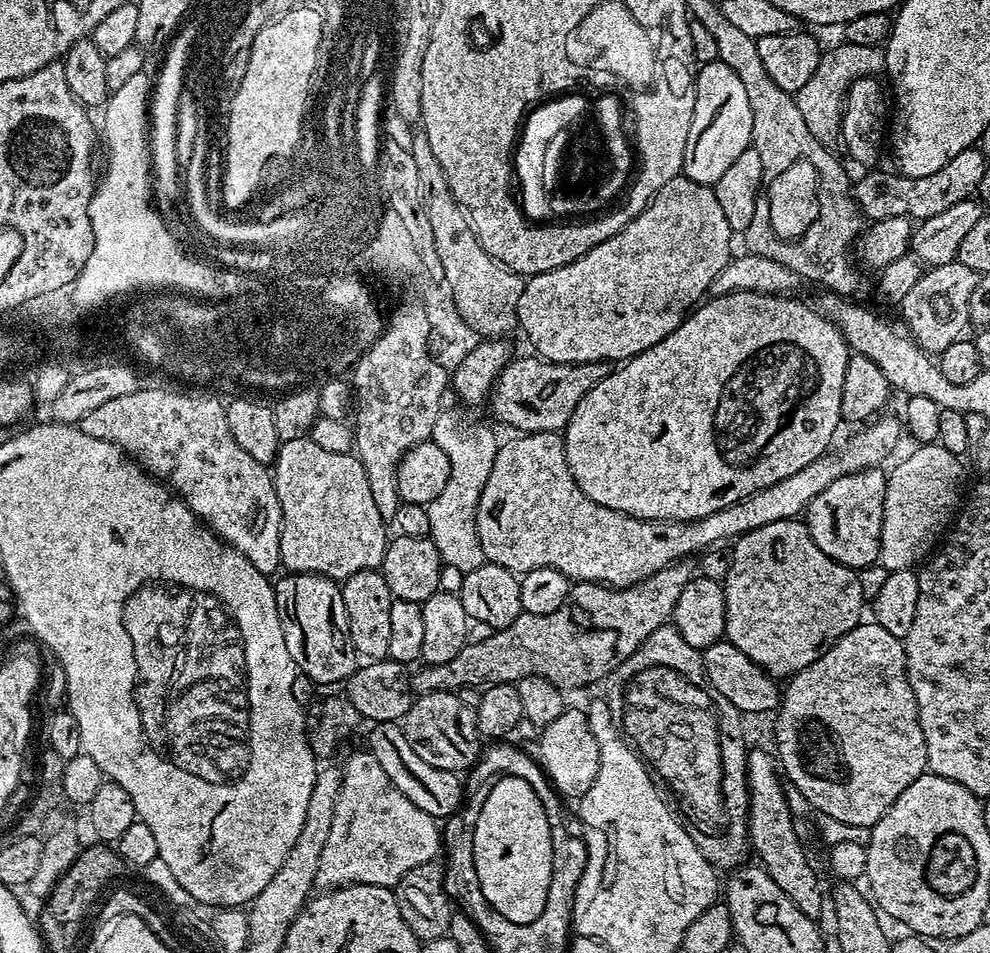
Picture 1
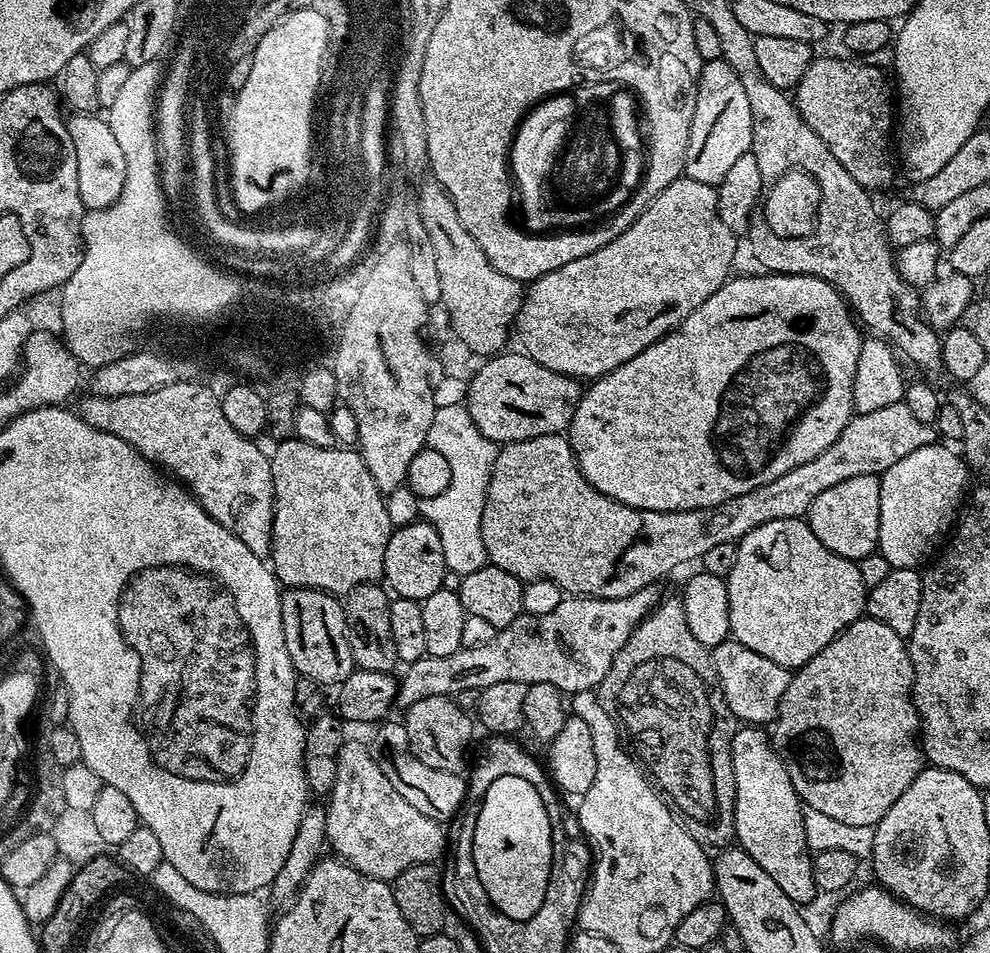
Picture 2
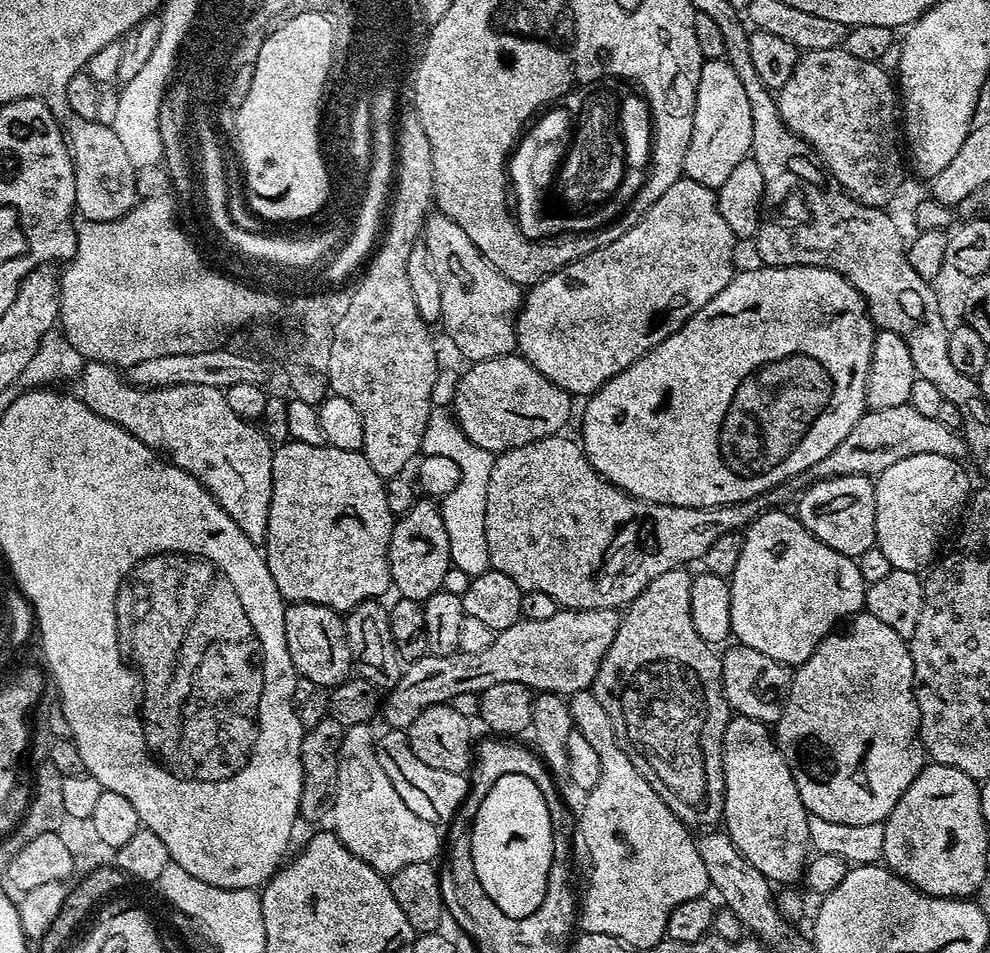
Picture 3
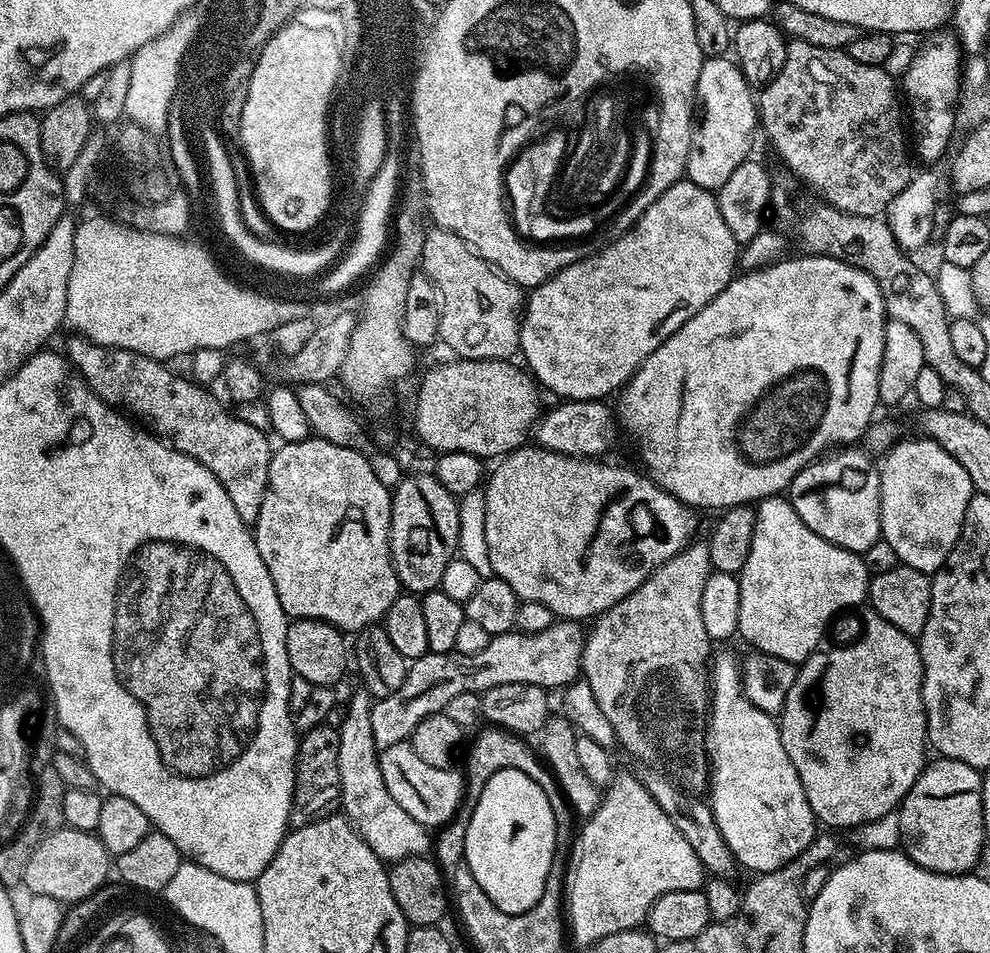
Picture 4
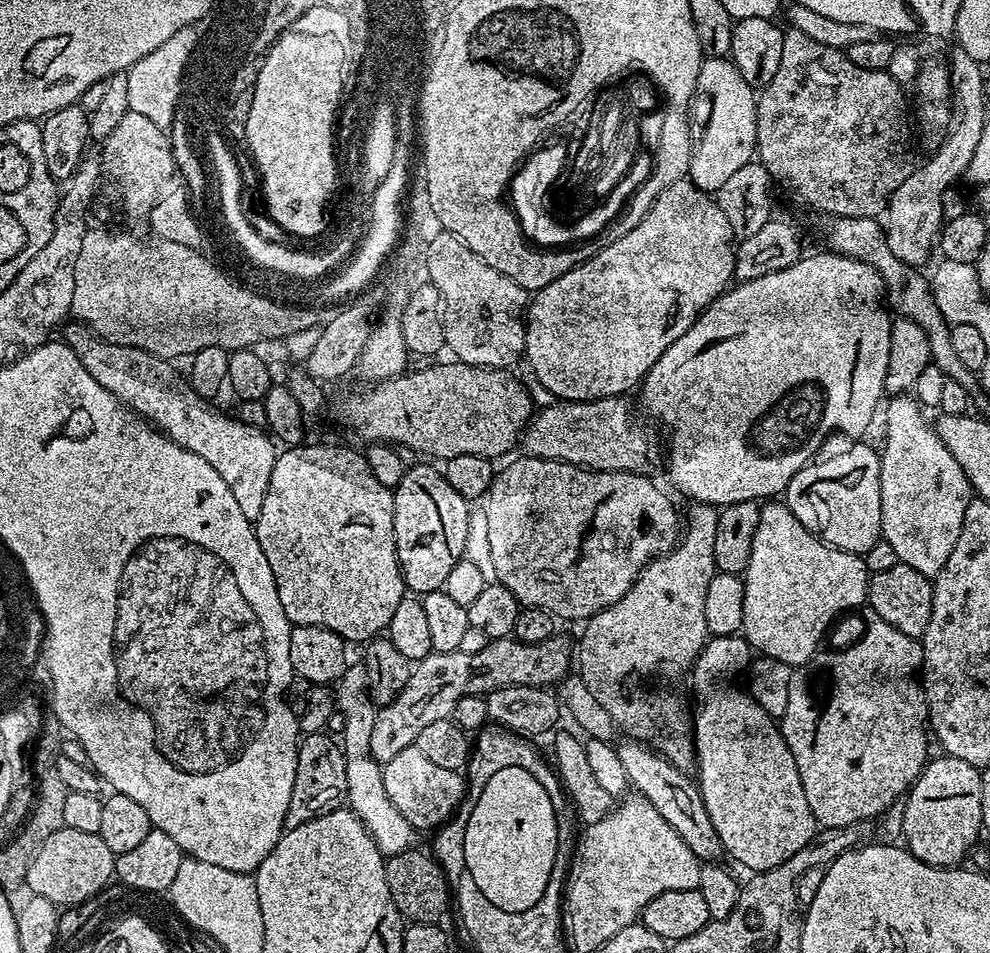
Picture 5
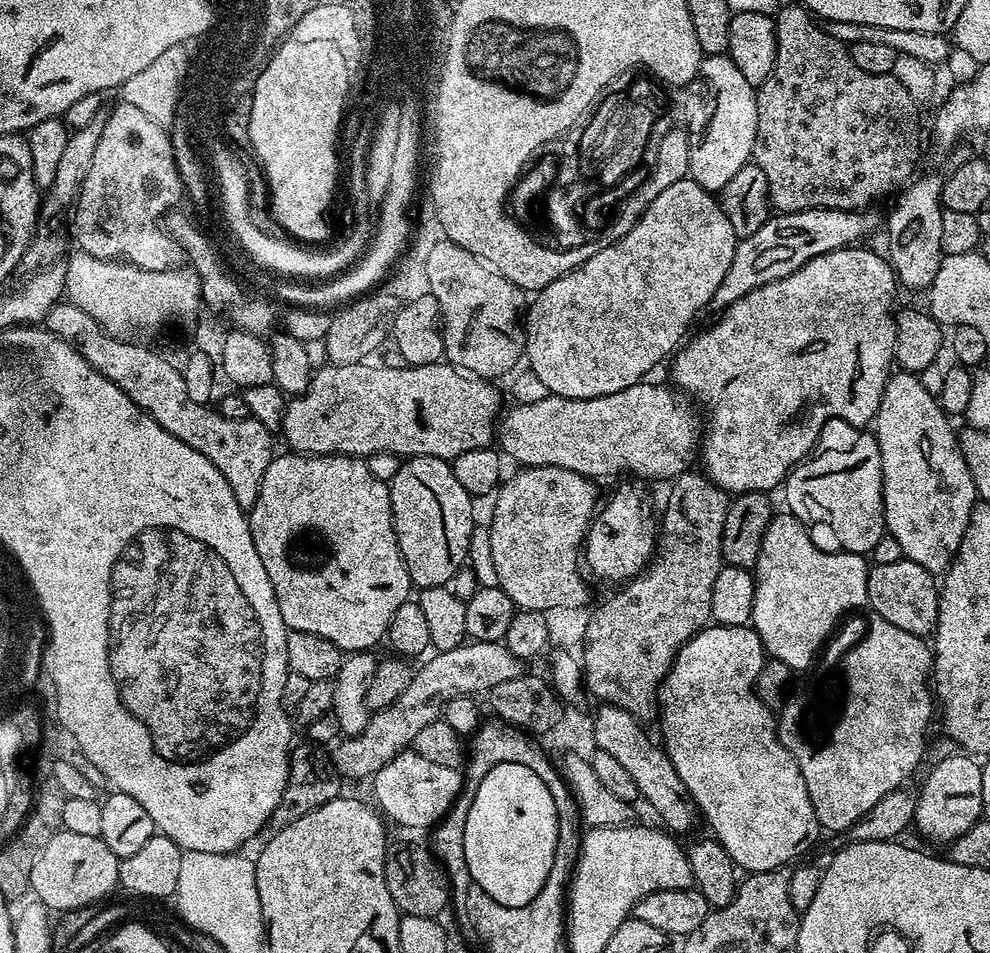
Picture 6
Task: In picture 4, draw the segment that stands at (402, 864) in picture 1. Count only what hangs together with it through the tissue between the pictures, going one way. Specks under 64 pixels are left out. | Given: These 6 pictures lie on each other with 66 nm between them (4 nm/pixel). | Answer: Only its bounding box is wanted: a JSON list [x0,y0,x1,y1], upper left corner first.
[338,707,430,862]

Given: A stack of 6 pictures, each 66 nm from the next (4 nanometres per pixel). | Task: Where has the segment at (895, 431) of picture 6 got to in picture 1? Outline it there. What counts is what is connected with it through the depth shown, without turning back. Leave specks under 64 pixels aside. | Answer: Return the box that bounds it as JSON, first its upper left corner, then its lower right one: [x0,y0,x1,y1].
[878,442,964,572]

